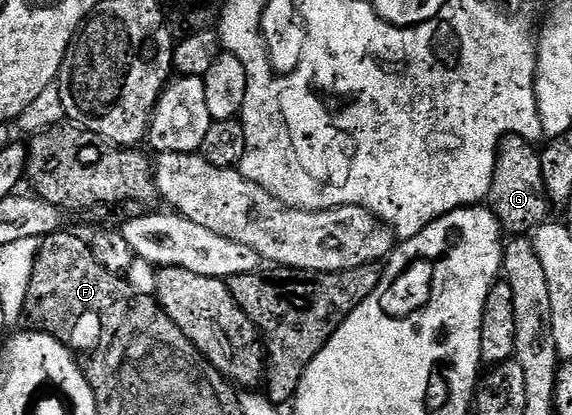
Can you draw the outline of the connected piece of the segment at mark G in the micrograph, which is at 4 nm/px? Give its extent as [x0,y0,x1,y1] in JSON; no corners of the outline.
[487,137,550,237]

